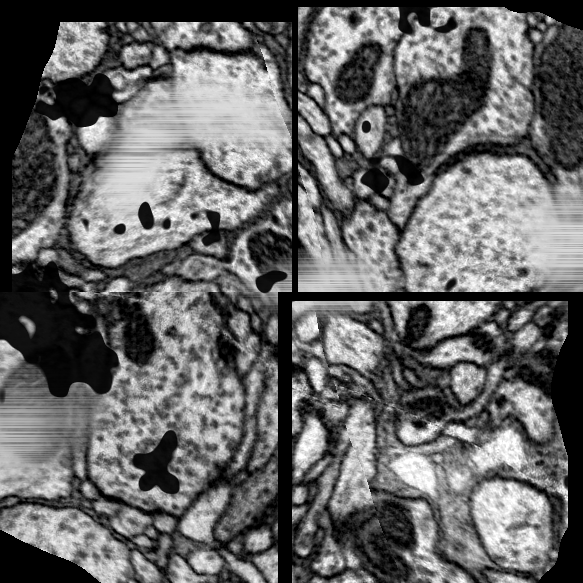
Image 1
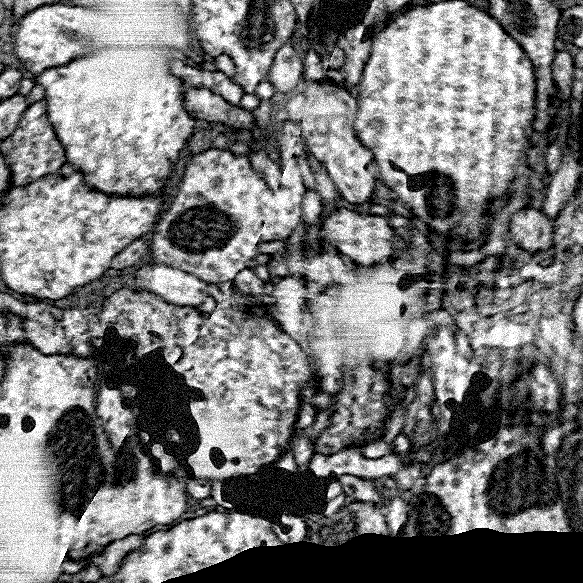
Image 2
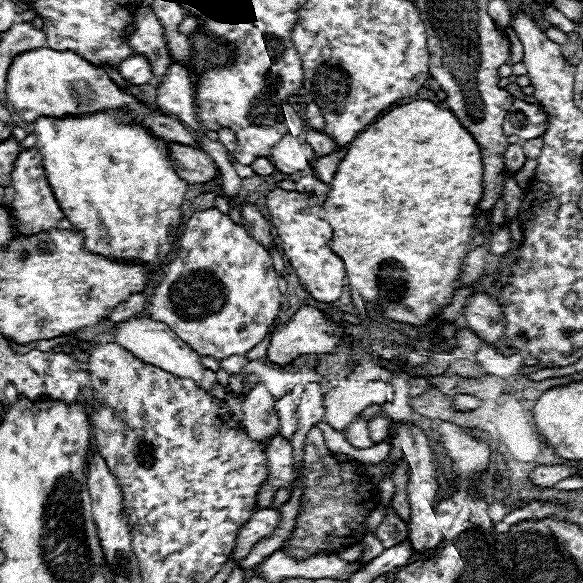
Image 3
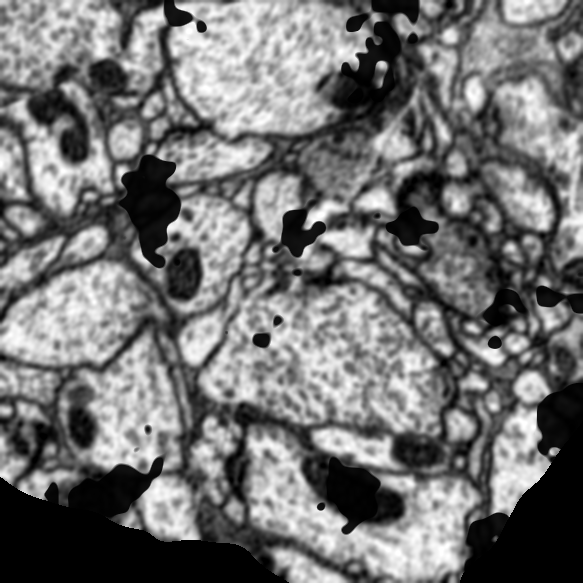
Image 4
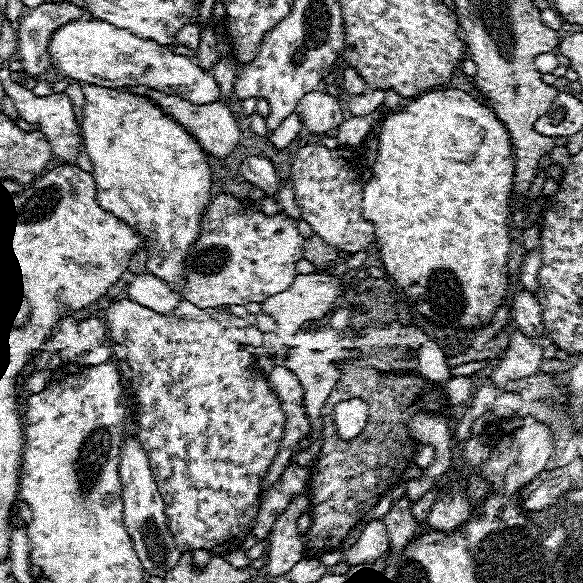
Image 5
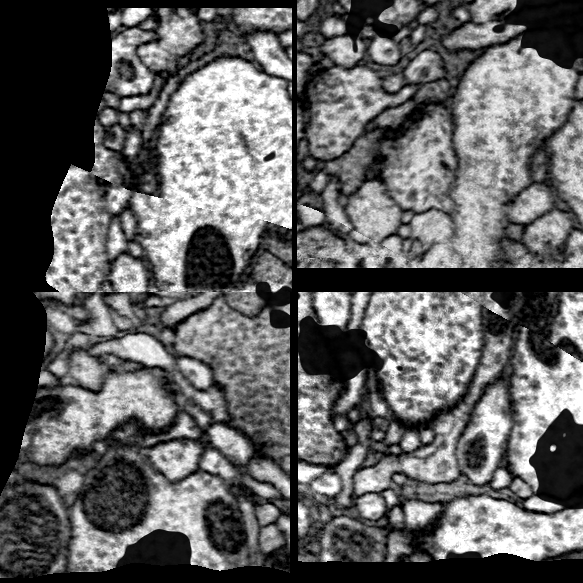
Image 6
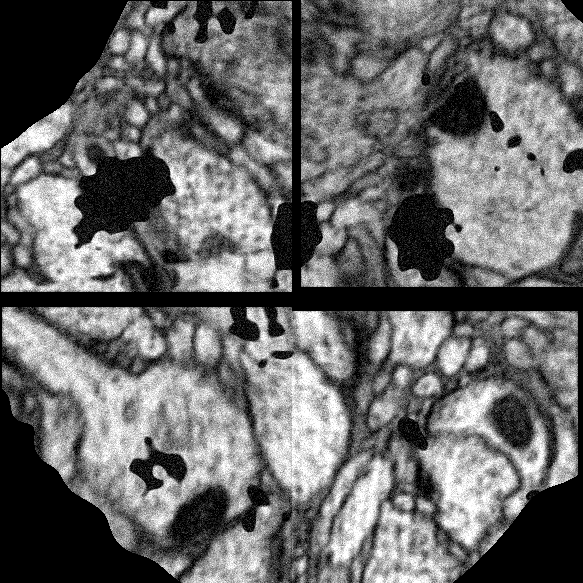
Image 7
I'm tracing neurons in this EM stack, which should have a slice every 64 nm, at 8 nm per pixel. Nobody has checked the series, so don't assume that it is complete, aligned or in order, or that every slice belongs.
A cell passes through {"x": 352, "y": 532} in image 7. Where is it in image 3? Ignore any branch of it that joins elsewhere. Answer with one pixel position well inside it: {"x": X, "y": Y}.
{"x": 51, "y": 82}

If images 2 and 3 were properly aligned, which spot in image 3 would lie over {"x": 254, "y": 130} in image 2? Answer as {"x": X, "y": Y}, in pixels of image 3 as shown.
{"x": 253, "y": 198}

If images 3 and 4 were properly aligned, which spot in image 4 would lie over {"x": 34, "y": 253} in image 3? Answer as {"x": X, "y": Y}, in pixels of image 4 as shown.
{"x": 84, "y": 410}

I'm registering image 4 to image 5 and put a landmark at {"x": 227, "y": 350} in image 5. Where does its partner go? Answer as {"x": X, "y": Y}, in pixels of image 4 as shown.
{"x": 279, "y": 301}

